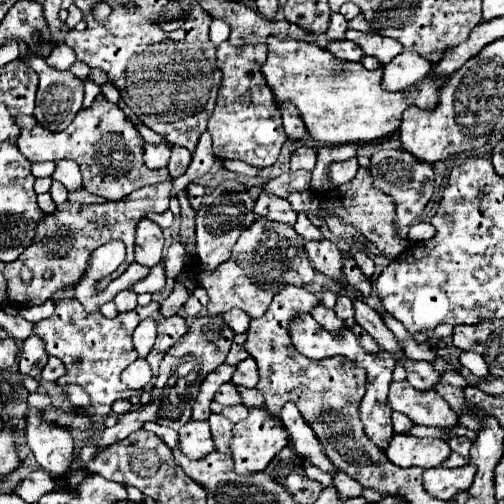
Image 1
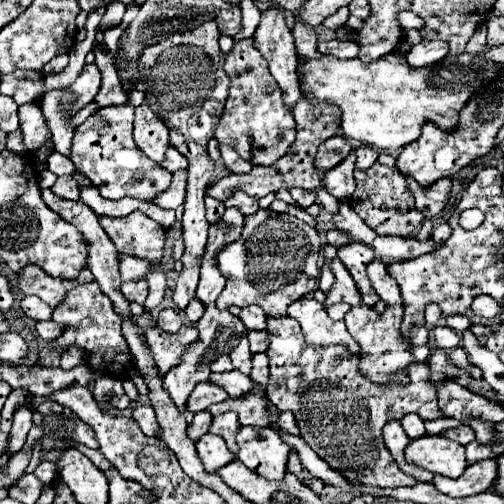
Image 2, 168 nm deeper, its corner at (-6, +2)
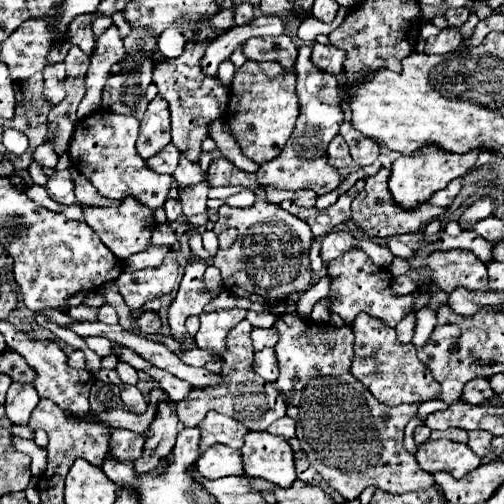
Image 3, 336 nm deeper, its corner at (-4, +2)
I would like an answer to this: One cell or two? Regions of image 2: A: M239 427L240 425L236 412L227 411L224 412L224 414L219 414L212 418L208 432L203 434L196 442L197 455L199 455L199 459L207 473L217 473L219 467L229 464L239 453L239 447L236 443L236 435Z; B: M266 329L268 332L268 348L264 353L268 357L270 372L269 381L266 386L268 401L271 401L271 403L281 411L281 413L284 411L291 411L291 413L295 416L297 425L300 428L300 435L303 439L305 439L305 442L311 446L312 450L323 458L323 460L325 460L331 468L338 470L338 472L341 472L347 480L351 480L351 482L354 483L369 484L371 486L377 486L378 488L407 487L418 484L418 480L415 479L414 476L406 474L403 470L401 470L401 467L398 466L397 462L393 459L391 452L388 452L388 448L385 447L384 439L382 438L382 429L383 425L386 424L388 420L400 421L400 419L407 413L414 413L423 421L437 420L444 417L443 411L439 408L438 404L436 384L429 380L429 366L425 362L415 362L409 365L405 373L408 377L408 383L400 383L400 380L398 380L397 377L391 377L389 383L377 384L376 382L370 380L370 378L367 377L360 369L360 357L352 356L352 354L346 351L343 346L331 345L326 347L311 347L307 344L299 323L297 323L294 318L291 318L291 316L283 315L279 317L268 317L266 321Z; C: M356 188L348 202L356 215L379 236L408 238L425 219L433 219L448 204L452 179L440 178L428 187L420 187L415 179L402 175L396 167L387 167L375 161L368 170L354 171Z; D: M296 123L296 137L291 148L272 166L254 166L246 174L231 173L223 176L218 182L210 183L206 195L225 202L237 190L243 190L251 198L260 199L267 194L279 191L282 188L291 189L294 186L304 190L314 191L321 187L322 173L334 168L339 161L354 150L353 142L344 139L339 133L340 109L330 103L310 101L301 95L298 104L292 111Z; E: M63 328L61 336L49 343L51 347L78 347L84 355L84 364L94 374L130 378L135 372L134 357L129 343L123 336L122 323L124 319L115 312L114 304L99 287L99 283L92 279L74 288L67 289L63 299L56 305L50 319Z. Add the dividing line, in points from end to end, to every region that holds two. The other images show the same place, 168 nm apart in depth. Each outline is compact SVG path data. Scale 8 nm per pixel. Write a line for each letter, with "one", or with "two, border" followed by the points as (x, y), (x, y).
A: two, border (208, 432), (218, 435), (235, 455)
B: one
C: two, border (403, 175), (402, 178), (412, 196), (414, 207), (424, 219)
D: two, border (338, 133), (329, 136), (315, 149), (313, 165), (320, 174)
E: one

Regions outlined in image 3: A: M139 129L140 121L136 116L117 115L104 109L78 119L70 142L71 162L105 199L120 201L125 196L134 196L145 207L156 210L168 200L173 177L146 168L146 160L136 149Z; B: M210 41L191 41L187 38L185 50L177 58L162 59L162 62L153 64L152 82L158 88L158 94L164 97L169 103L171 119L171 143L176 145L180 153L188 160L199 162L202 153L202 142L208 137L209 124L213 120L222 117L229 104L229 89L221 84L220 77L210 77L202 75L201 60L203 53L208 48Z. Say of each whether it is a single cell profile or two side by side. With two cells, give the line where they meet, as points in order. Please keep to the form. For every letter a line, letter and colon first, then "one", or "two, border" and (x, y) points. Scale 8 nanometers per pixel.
A: one
B: one

